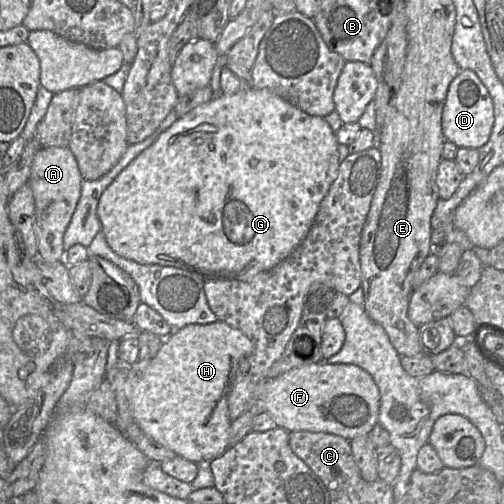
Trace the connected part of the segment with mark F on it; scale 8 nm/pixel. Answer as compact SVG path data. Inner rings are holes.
M325 361L293 368L275 378L265 378L256 387L256 402L268 412L278 427L289 432L325 432L348 441L371 432L378 423L380 394L372 376L354 364L328 364Z

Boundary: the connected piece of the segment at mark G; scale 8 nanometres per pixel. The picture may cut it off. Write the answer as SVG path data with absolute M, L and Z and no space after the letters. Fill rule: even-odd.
M252 86L235 94L219 93L179 117L157 140L135 157L107 186L97 205L101 231L118 255L140 264L173 266L200 273L204 279L245 280L289 256L307 236L323 198L337 178L340 160L335 132L323 117L309 115L269 89Z

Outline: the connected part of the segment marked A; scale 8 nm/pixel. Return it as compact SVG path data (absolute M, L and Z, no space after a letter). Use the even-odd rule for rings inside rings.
M41 147L31 166L28 184L34 198L34 232L37 258L47 262L64 260L63 235L81 194L82 177L68 147Z

